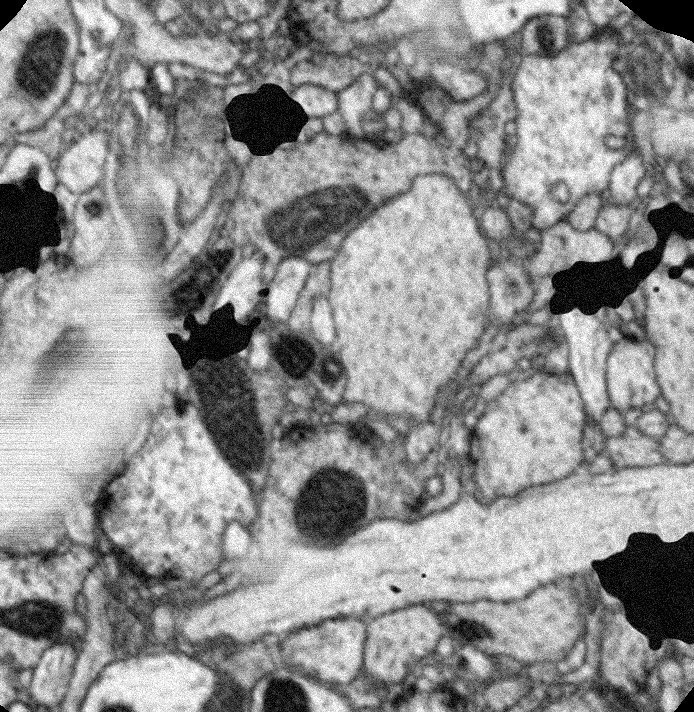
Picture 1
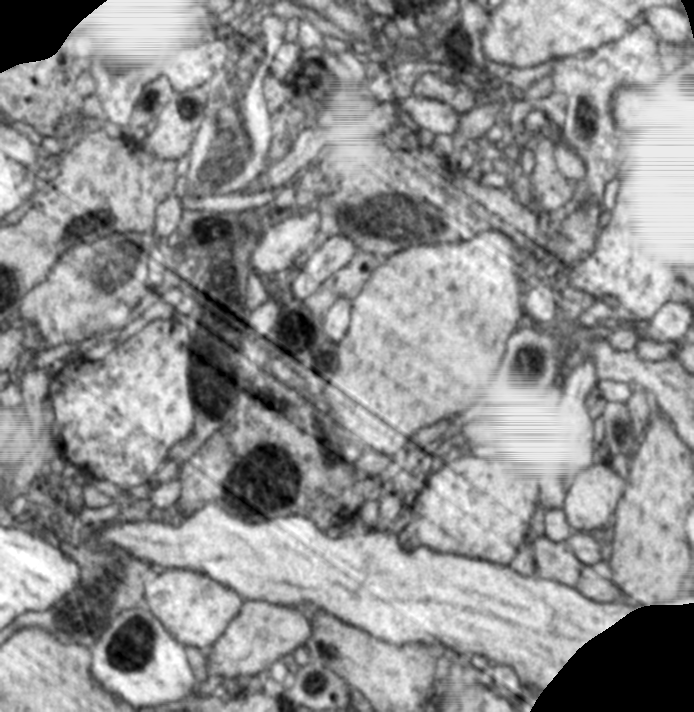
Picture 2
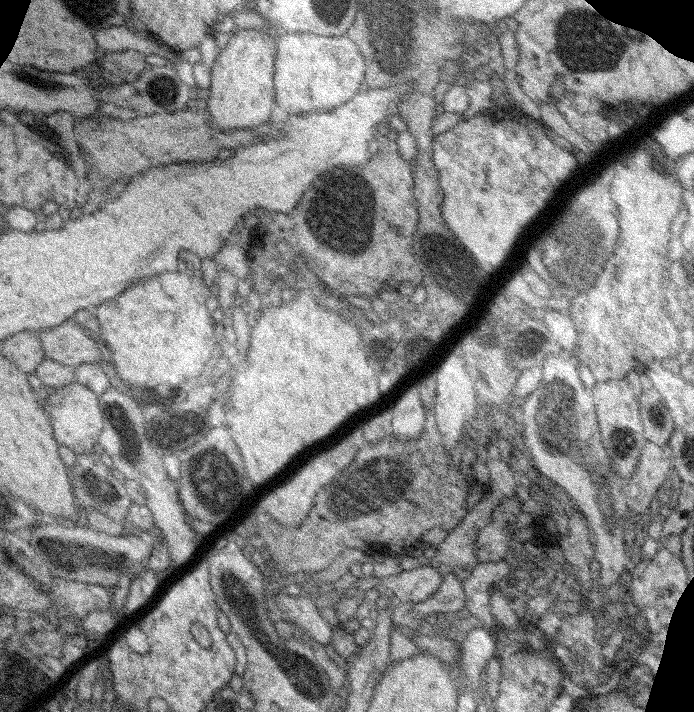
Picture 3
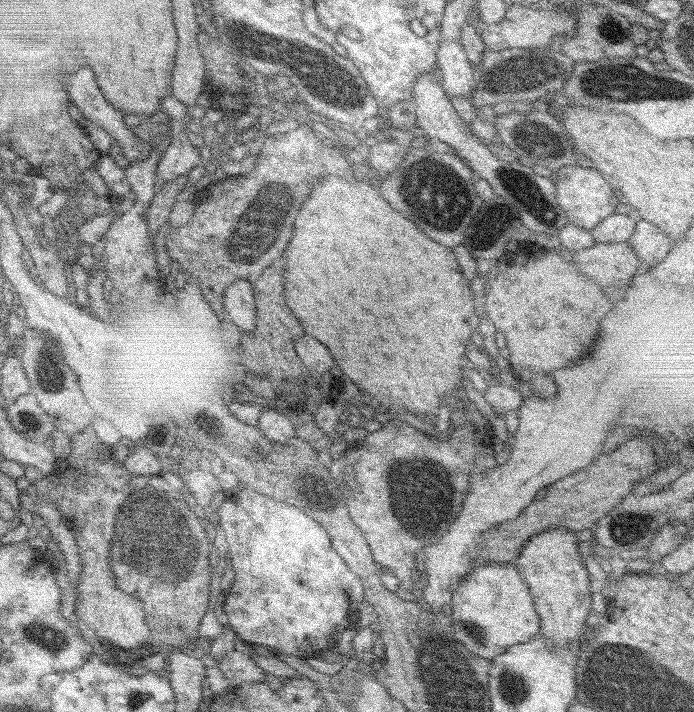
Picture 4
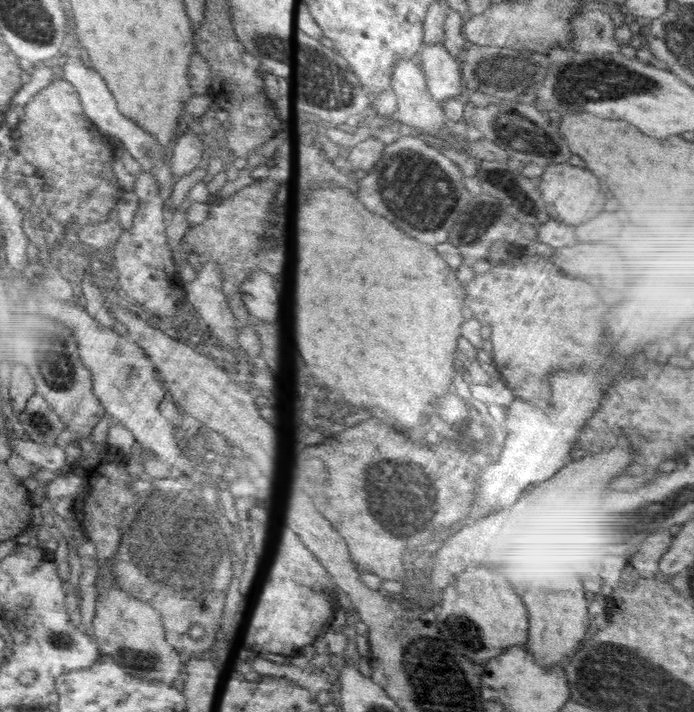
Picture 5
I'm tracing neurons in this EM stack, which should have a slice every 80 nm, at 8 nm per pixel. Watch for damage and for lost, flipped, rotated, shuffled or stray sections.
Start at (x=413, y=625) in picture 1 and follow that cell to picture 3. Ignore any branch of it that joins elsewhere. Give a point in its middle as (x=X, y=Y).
(x=241, y=90)

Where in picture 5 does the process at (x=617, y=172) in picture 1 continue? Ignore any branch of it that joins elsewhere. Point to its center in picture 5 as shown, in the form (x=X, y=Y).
(x=444, y=76)

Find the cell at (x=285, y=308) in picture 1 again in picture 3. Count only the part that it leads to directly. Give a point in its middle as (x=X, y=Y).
(x=408, y=418)

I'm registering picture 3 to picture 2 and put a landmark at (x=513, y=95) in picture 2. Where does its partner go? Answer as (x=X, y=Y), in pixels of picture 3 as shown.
(x=378, y=649)

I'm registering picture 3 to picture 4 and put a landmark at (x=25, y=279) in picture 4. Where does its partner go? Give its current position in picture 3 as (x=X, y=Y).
(x=606, y=548)

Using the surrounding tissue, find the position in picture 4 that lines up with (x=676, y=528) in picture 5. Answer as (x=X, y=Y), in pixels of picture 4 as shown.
(x=683, y=529)

